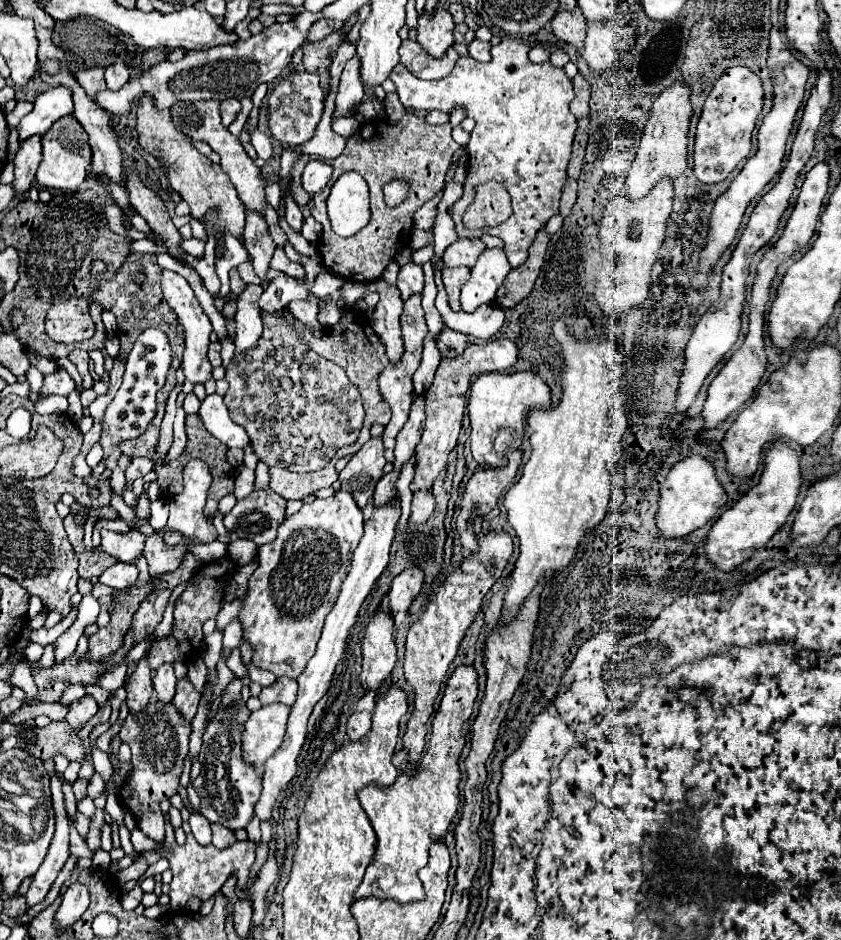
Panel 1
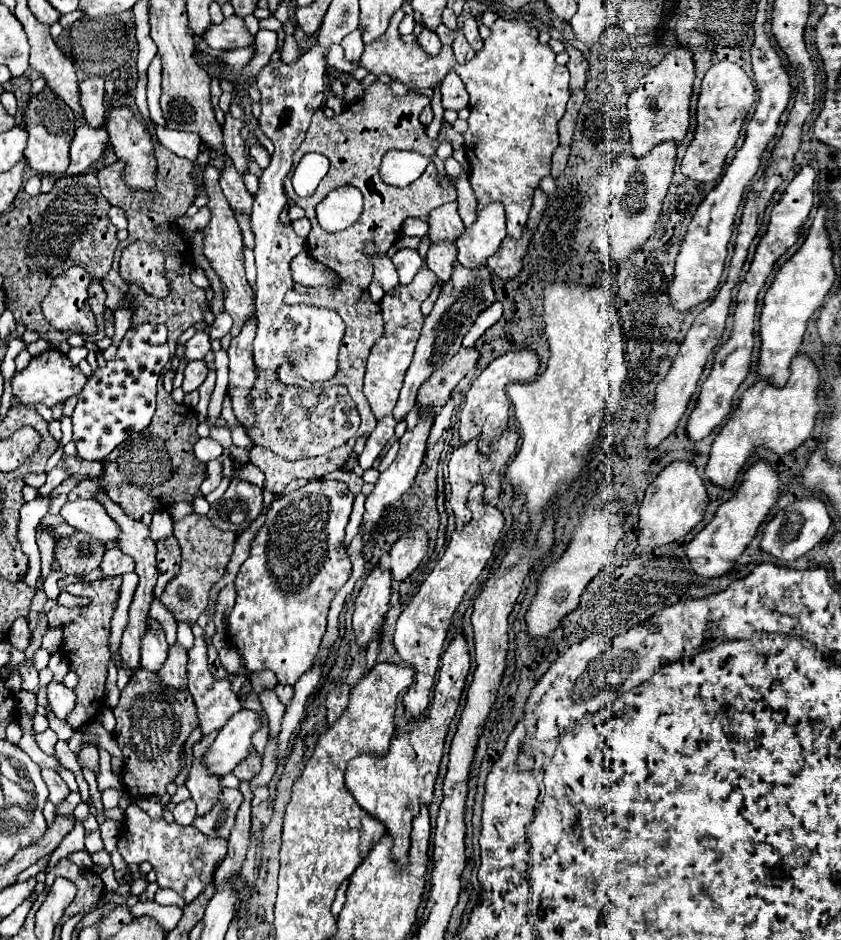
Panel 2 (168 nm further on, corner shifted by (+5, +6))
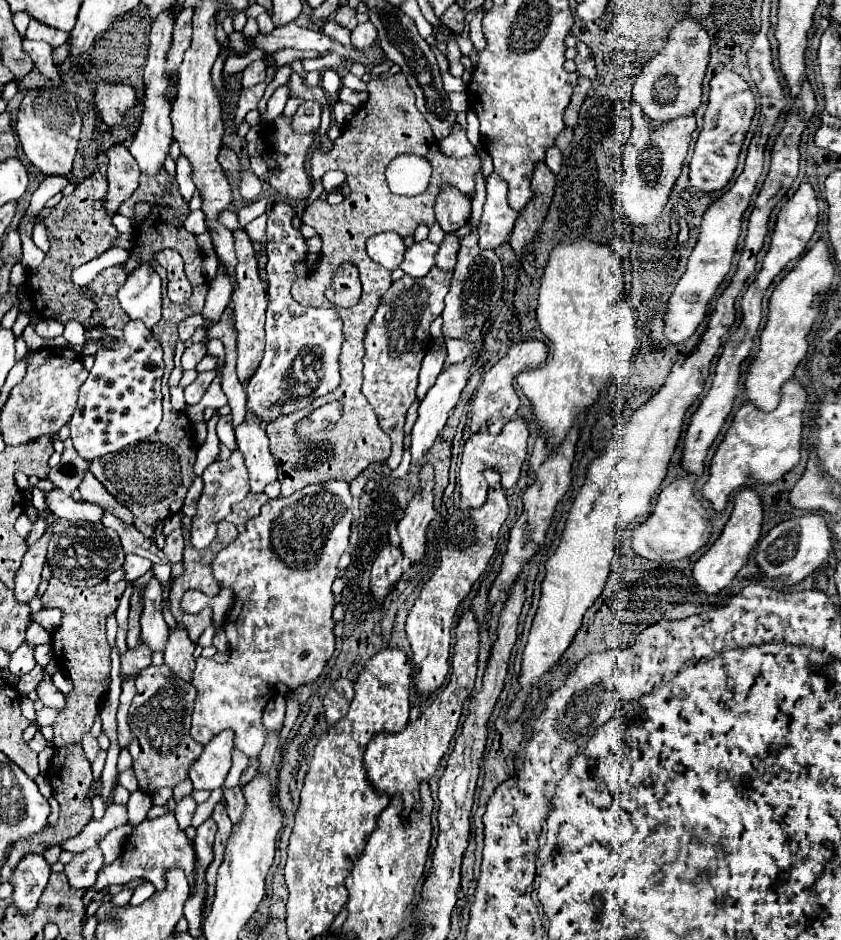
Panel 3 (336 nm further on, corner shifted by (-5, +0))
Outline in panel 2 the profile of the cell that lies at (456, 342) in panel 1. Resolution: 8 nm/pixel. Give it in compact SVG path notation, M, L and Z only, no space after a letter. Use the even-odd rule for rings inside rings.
M456 263L452 279L442 285L442 293L440 293L438 301L434 303L434 309L430 311L430 315L424 321L414 359L406 371L404 387L400 389L400 399L396 405L396 421L406 419L406 415L416 405L416 393L418 393L420 385L434 371L438 371L448 359L452 359L452 355L462 347L462 339L468 333L468 329L472 327L472 323L476 321L476 317L492 303L494 303L494 291L492 291L492 283L490 283L490 271L486 267L480 267L474 271L474 269L466 269Z

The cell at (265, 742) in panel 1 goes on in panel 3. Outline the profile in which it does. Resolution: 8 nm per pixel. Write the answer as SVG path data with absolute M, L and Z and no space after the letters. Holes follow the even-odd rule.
M222 731L210 743L204 745L202 755L196 759L196 763L190 765L188 777L194 785L194 789L218 789L228 769L232 767L232 747L234 747L234 733Z

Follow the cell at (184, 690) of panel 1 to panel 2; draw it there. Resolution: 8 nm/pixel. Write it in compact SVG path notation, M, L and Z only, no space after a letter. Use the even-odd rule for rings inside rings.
M174 645L168 649L168 659L160 671L160 679L172 687L172 689L186 689L188 677L186 677L186 665L188 665L188 653L180 645Z

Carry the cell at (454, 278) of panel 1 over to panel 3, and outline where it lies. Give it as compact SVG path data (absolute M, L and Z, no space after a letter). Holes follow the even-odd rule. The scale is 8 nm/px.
M446 233L438 253L436 253L436 267L444 271L452 271L456 265L456 253L460 249L460 239L454 233Z

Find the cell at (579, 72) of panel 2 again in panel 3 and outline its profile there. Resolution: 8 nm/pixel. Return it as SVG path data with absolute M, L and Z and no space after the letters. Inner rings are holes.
M578 43L576 49L578 49L578 55L576 55L574 61L576 61L576 67L578 67L578 75L594 79L596 77L596 69L594 69L594 57L592 57L590 47L584 45L584 43Z

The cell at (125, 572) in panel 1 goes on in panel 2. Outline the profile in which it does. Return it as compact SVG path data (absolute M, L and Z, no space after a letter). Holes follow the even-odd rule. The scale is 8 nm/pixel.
M110 547L104 553L104 559L100 563L102 577L116 577L124 575L128 571L134 571L134 561L126 553L122 553L118 547Z

